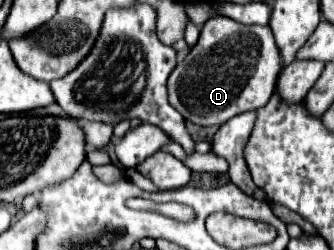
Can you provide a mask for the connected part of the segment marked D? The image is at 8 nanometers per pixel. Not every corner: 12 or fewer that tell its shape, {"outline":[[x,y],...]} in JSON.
{"outline":[[204,22],[172,70],[184,120],[262,108],[280,52],[268,26]]}

